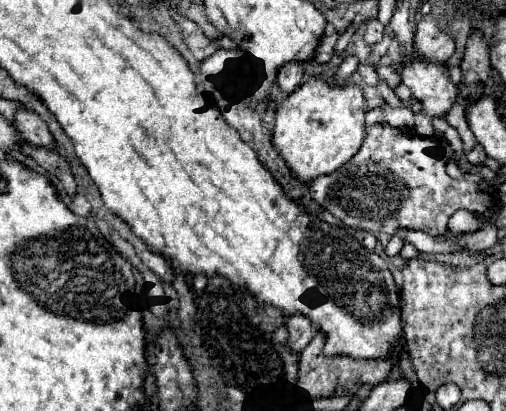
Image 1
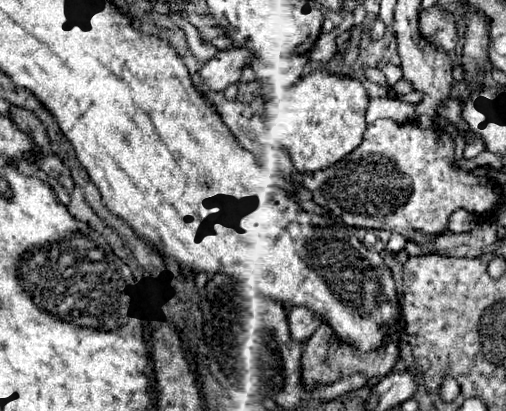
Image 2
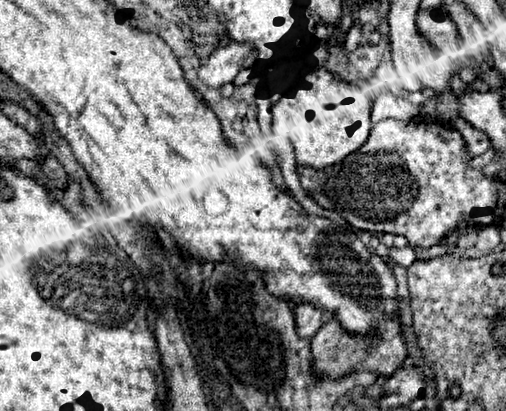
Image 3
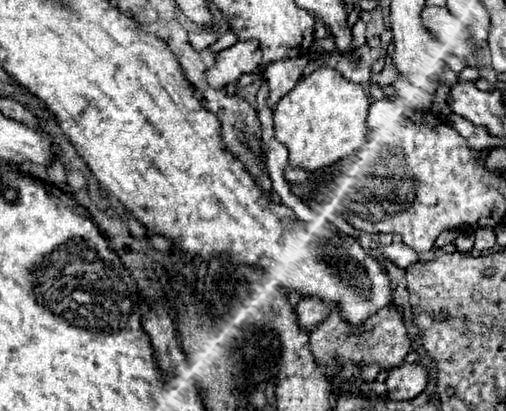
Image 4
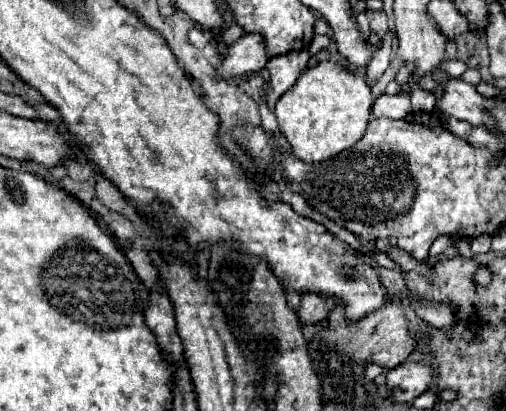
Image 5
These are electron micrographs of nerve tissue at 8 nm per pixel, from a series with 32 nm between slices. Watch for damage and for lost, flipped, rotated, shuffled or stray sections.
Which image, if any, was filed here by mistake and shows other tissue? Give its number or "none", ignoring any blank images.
none

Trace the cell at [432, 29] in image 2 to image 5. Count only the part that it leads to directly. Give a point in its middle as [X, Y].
[451, 22]

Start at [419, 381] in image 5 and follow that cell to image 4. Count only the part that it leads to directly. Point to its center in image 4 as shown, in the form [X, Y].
[405, 381]

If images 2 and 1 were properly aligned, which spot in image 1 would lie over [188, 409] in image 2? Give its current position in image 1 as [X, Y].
[188, 405]

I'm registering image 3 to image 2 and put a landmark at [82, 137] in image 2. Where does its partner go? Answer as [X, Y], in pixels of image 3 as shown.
[77, 135]

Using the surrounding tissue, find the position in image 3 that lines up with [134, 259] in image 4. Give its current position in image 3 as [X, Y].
[141, 253]

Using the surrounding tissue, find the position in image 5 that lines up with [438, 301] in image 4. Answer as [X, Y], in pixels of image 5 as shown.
[436, 305]

